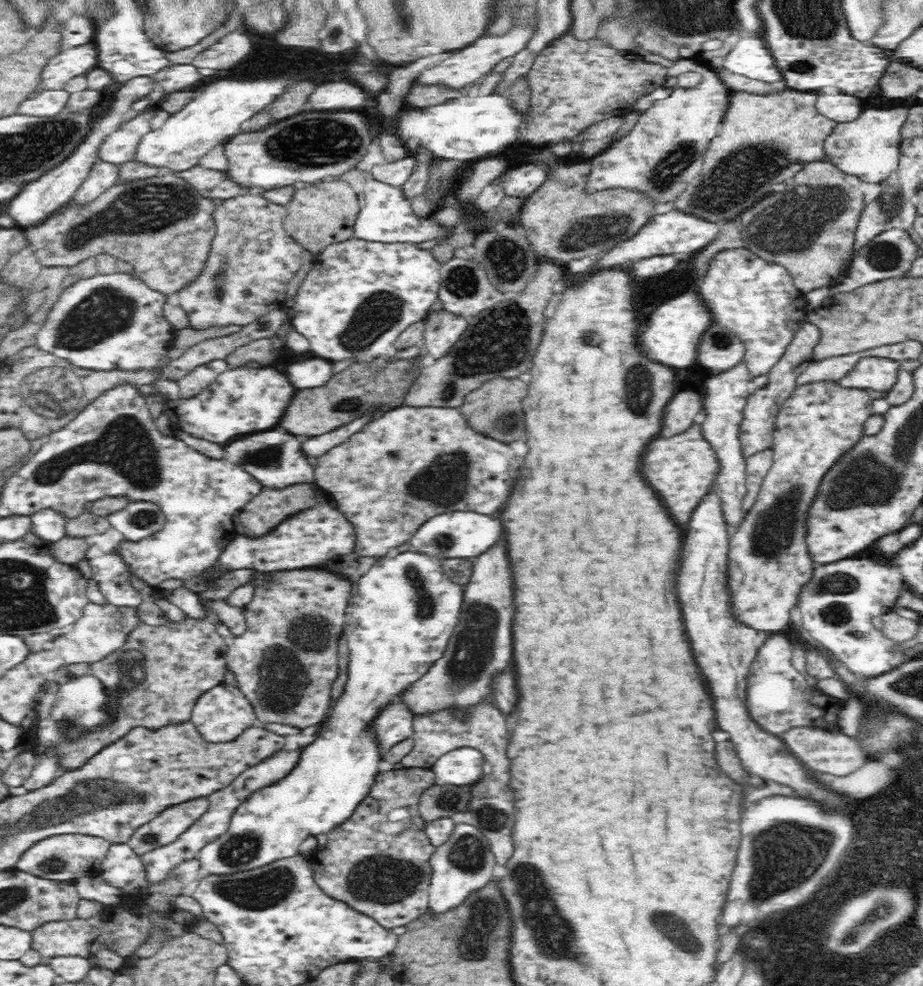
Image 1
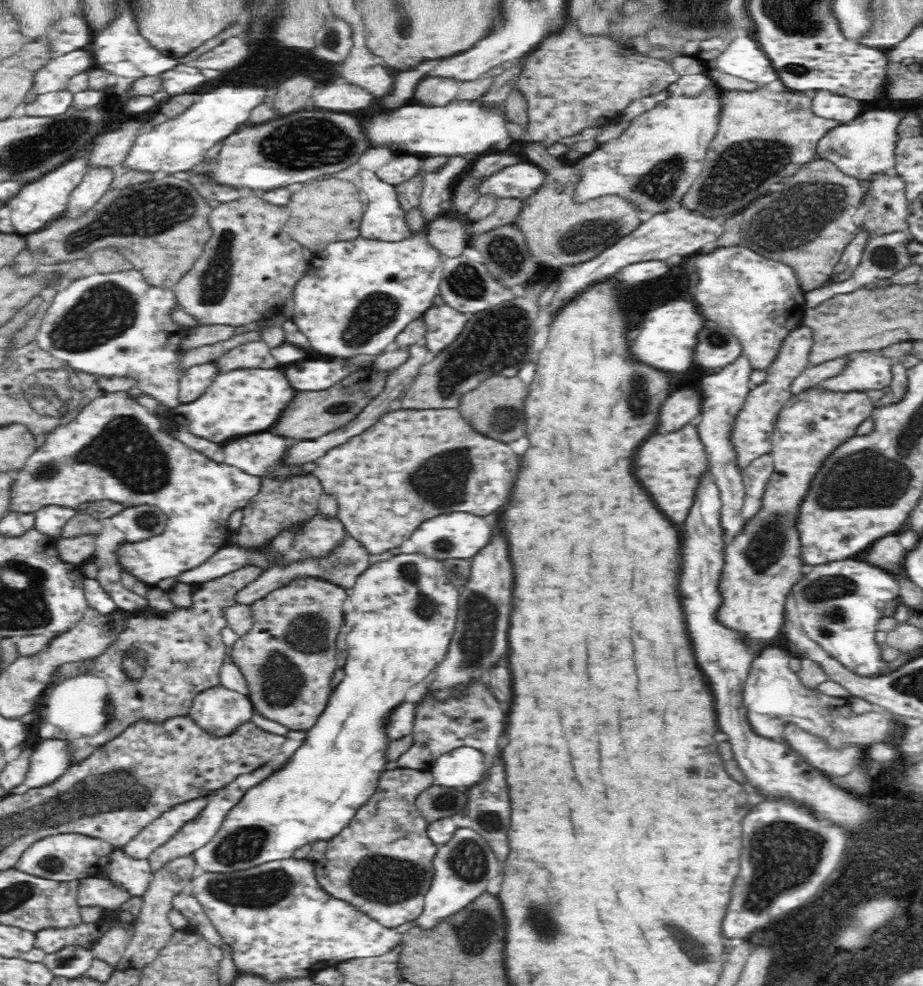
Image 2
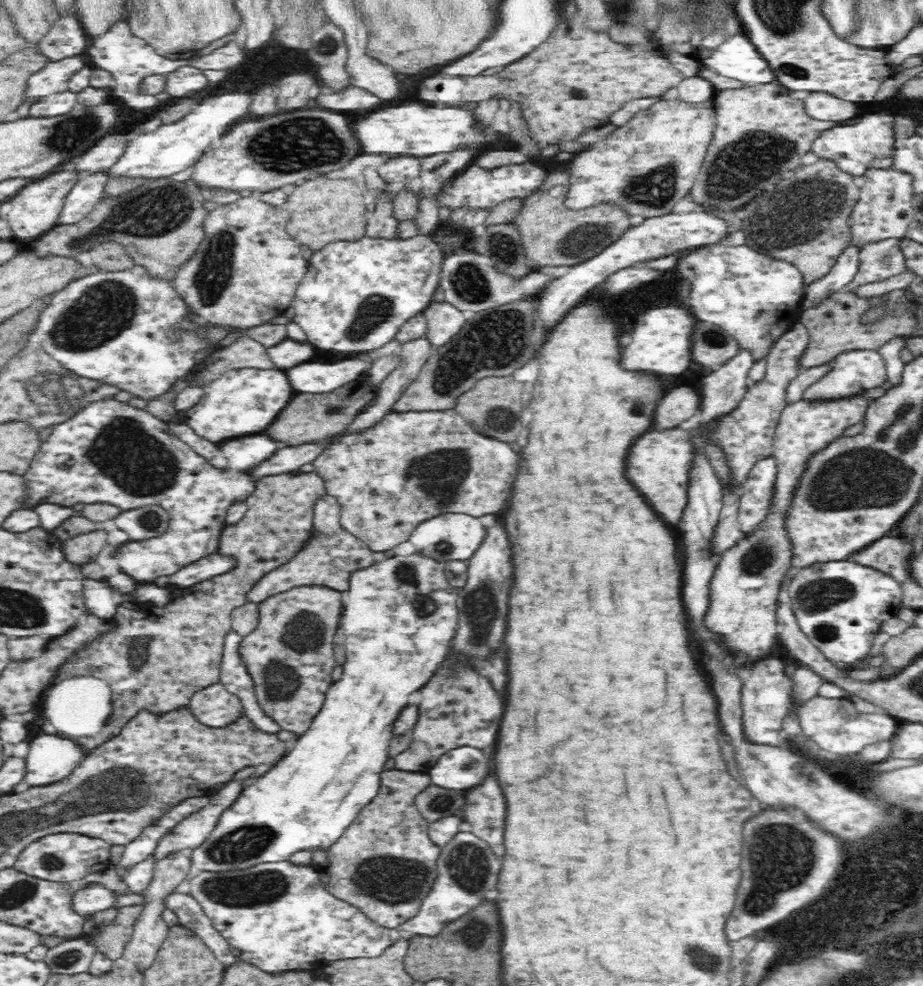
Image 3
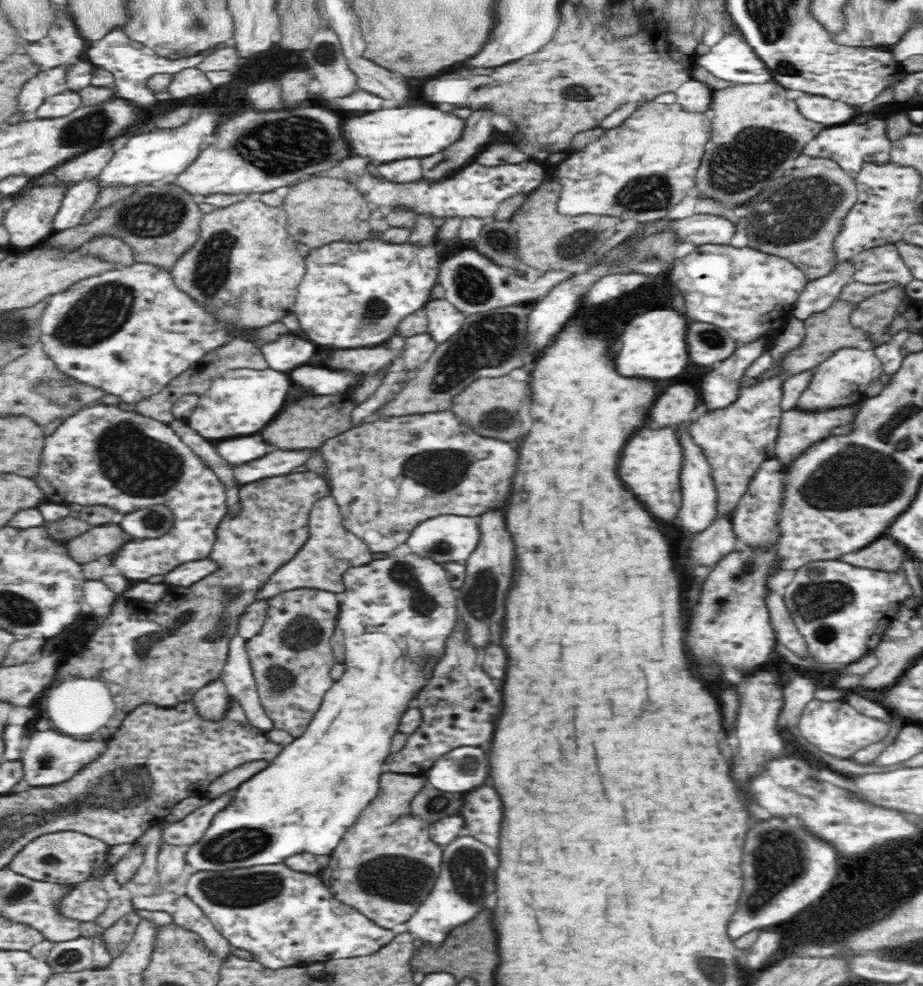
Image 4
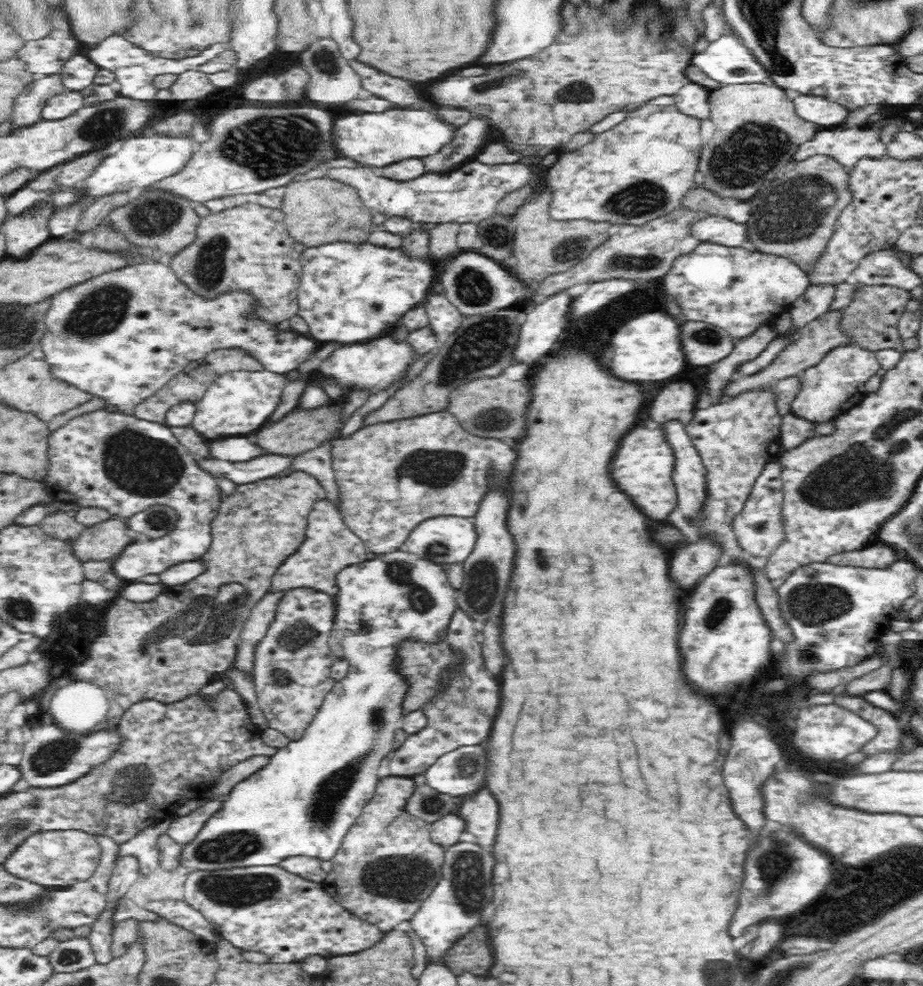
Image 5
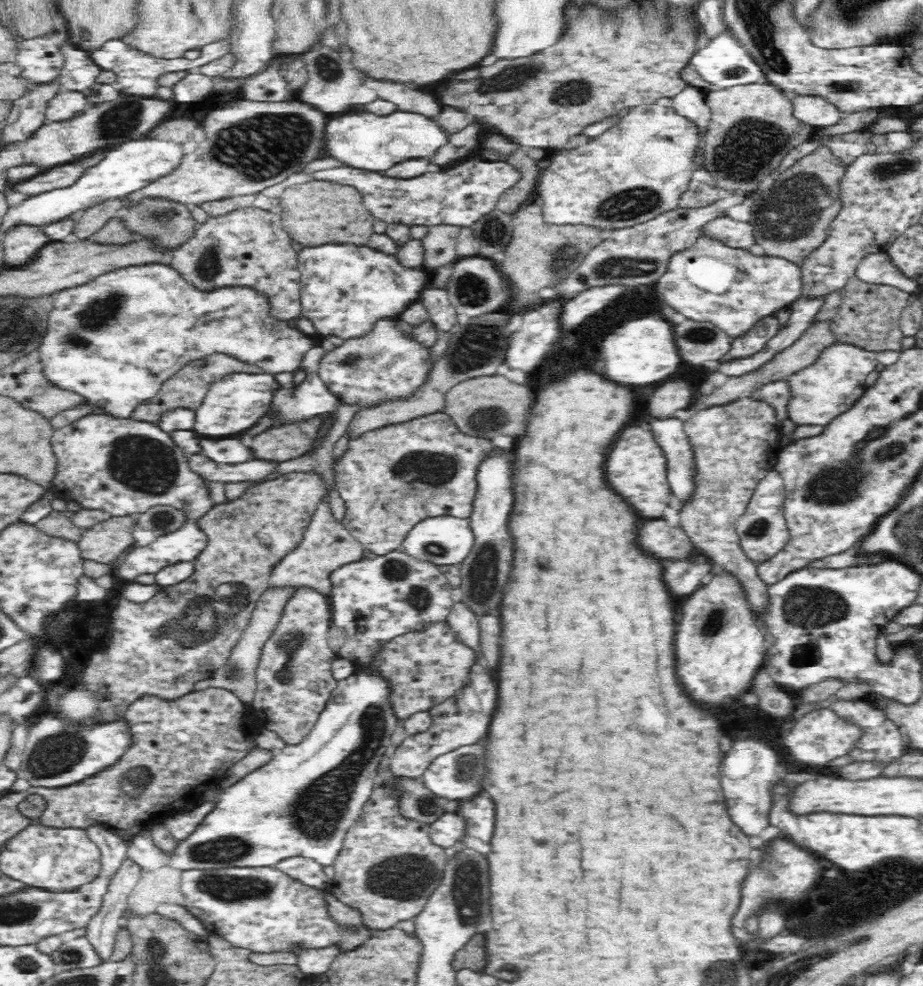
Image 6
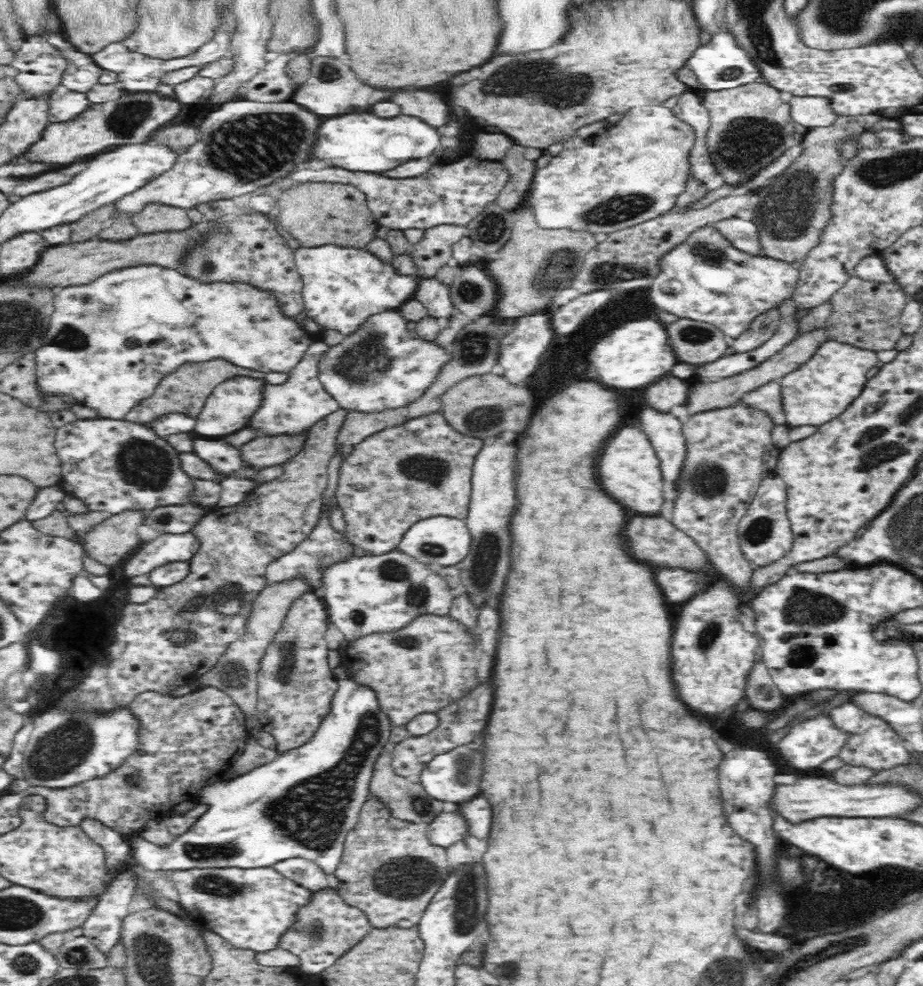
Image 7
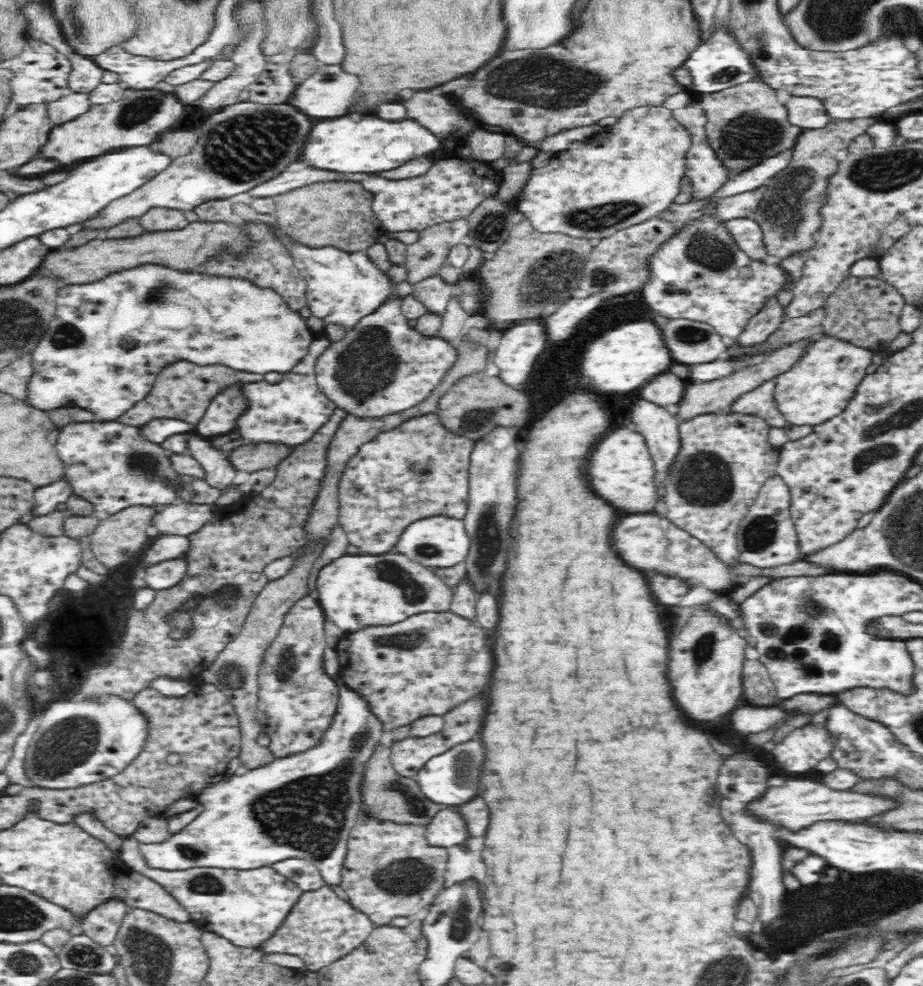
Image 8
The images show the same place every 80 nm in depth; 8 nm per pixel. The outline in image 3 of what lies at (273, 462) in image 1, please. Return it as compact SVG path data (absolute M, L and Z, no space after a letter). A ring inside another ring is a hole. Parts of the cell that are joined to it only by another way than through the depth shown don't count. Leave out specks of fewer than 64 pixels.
M256 434L256 436L244 436L244 438L236 438L236 440L228 440L220 446L220 450L224 452L226 460L230 462L232 468L236 470L246 470L256 466L258 462L266 460L272 456L274 452L280 450L282 445L270 440L264 434Z

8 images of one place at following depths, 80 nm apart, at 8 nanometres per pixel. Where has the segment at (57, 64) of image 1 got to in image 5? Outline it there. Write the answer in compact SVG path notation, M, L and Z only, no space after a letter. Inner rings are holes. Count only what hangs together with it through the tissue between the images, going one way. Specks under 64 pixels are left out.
M58 75L34 77L25 90L18 95L12 109L11 134L20 128L32 128L42 120L42 112L47 100L65 91Z

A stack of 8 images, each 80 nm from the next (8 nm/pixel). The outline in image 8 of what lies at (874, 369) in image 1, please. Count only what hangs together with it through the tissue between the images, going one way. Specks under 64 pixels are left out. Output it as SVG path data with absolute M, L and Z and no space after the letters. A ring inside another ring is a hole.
M826 334L810 339L810 342L803 346L803 352L799 359L786 372L772 379L775 381L775 389L773 390L775 406L788 423L798 426L814 426L838 416L838 413L846 408L858 383L867 375L866 368L872 363L873 353L870 349Z

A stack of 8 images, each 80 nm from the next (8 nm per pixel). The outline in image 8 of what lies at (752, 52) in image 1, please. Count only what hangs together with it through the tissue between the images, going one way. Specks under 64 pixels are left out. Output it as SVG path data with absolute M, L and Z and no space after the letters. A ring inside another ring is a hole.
M716 32L710 34L706 42L701 42L690 54L690 58L684 62L684 66L688 68L690 76L692 76L692 86L690 90L698 92L698 94L712 94L718 92L730 85L742 83L740 80L748 80L750 76L744 76L748 72L754 72L748 54L742 50L742 47L732 36L724 34L724 32Z

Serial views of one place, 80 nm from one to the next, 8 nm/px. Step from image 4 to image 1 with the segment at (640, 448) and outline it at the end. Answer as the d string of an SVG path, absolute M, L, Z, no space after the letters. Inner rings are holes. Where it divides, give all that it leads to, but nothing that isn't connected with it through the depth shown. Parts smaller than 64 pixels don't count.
M692 423L690 428L682 434L670 438L656 438L652 440L642 456L642 476L654 488L656 496L664 500L668 514L676 522L688 522L692 511L701 501L707 490L714 486L718 463L710 444L703 439L700 424Z

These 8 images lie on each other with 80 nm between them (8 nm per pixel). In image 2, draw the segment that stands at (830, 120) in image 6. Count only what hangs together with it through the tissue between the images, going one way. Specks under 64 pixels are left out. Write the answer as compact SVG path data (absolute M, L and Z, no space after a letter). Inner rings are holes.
M820 90L811 98L811 111L820 118L849 123L862 113L860 102Z

